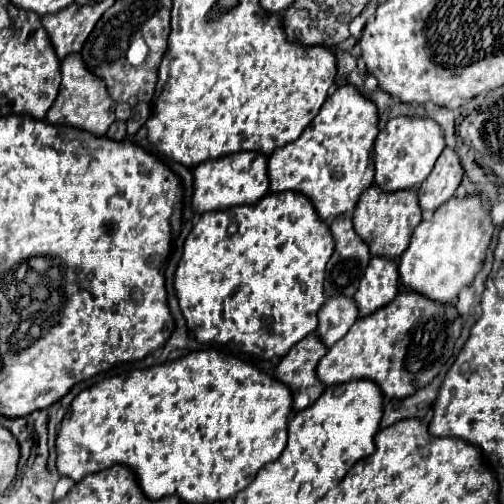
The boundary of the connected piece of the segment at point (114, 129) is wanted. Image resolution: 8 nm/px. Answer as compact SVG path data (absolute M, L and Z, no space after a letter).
M115 121L115 123L109 127L107 137L113 139L113 141L121 141L121 139L125 137L125 133L127 133L127 121Z

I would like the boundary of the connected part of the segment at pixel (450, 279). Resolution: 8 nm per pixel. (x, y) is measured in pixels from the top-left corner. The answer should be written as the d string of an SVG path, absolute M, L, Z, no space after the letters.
M479 195L451 197L433 213L433 219L417 225L407 251L399 259L399 277L403 285L441 303L453 301L481 271L493 231L495 223L491 219L491 209Z

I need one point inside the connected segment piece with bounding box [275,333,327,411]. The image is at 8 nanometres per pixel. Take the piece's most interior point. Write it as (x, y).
(297, 369)

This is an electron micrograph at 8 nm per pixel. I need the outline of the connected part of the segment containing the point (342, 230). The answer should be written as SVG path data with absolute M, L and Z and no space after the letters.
M339 215L331 221L335 239L335 253L327 263L325 295L347 295L353 297L359 281L371 261L367 243L355 233L351 215Z

